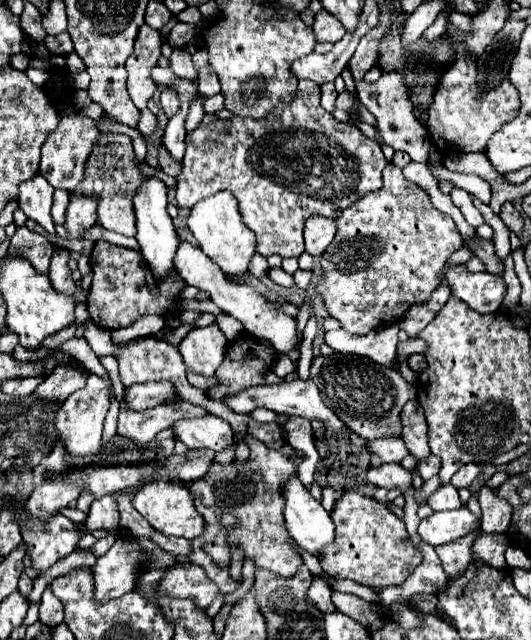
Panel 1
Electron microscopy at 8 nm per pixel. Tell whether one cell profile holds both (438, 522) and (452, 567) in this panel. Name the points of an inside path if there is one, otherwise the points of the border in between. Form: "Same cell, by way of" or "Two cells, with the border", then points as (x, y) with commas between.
Two cells, with the border (435, 547), (455, 542), (457, 539), (467, 536), (470, 532), (473, 532), (476, 528), (479, 527)

